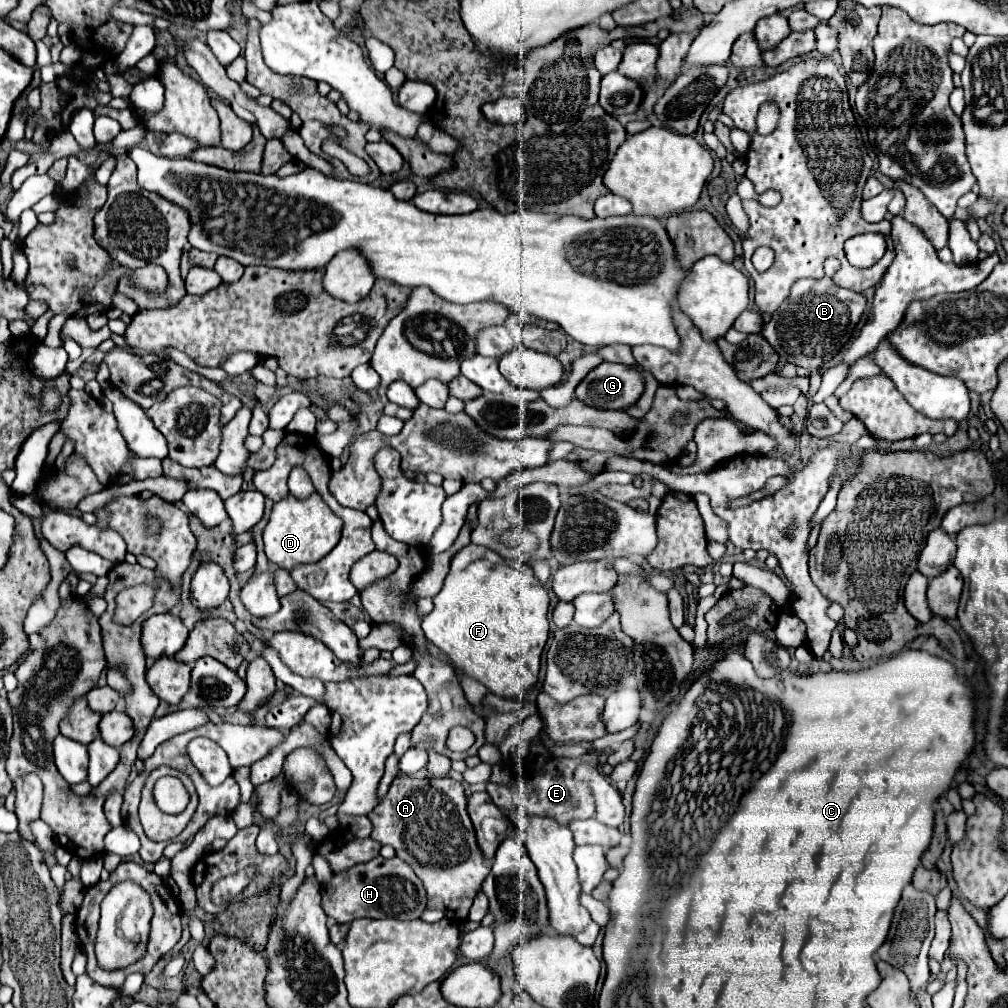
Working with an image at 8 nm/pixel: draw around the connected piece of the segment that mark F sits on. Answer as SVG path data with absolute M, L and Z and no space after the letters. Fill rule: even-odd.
M469 544L453 556L443 590L433 598L433 604L433 612L427 614L421 624L427 640L439 646L465 672L465 676L479 680L493 694L503 698L523 698L539 678L541 650L549 638L549 596L533 576L531 566L501 560L493 550Z

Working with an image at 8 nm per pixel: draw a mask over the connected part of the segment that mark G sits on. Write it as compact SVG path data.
M601 362L593 368L577 386L575 396L595 408L623 408L637 402L645 390L645 380L641 370Z

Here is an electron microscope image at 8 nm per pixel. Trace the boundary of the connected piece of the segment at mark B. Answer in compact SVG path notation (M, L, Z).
M831 278L799 280L783 306L763 324L761 334L777 350L781 360L805 366L811 372L827 364L851 338L861 314L865 310L863 294L843 290L833 284Z

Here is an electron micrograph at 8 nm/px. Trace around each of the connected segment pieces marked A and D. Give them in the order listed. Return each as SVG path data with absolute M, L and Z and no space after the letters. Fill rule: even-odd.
M397 776L385 796L385 800L375 806L369 812L369 820L373 824L371 838L375 838L381 844L389 844L395 848L397 856L407 862L413 872L421 878L425 890L427 890L427 906L431 910L441 910L441 912L453 912L445 914L451 922L463 924L467 922L469 908L473 904L473 898L477 890L481 888L483 880L489 874L489 864L485 862L477 840L475 840L475 830L471 824L471 818L467 814L467 800L463 786L451 778L441 778L441 780L427 780L427 778L409 778L409 776Z
M315 492L307 500L297 500L295 496L287 496L273 506L269 524L265 526L263 540L265 540L265 554L271 562L279 568L291 572L301 564L319 562L325 558L341 538L343 522L327 508L327 504Z

